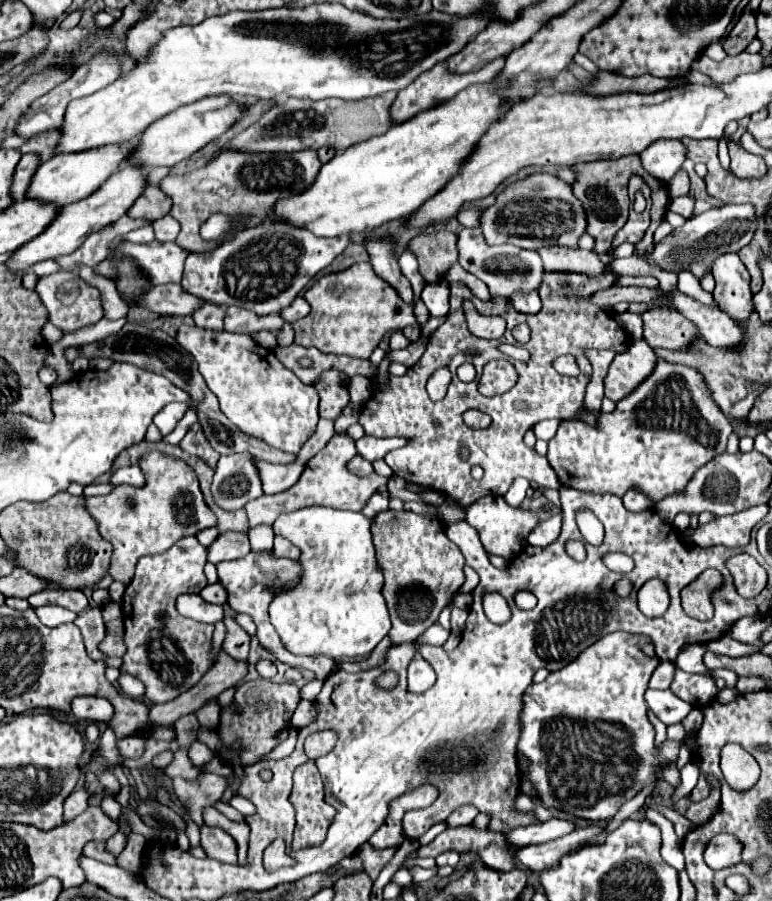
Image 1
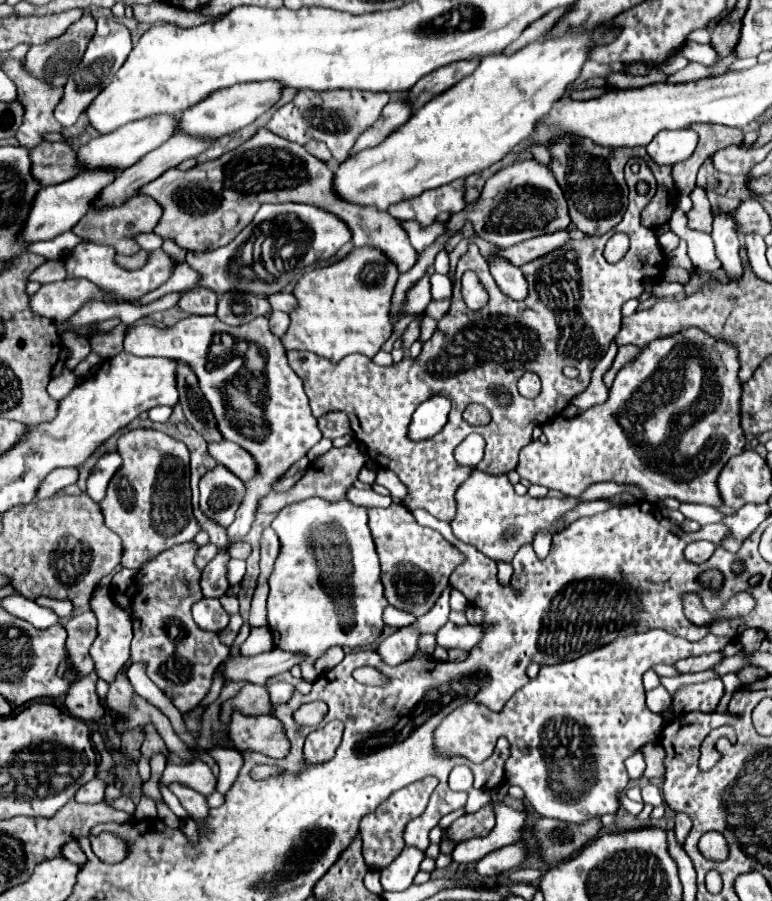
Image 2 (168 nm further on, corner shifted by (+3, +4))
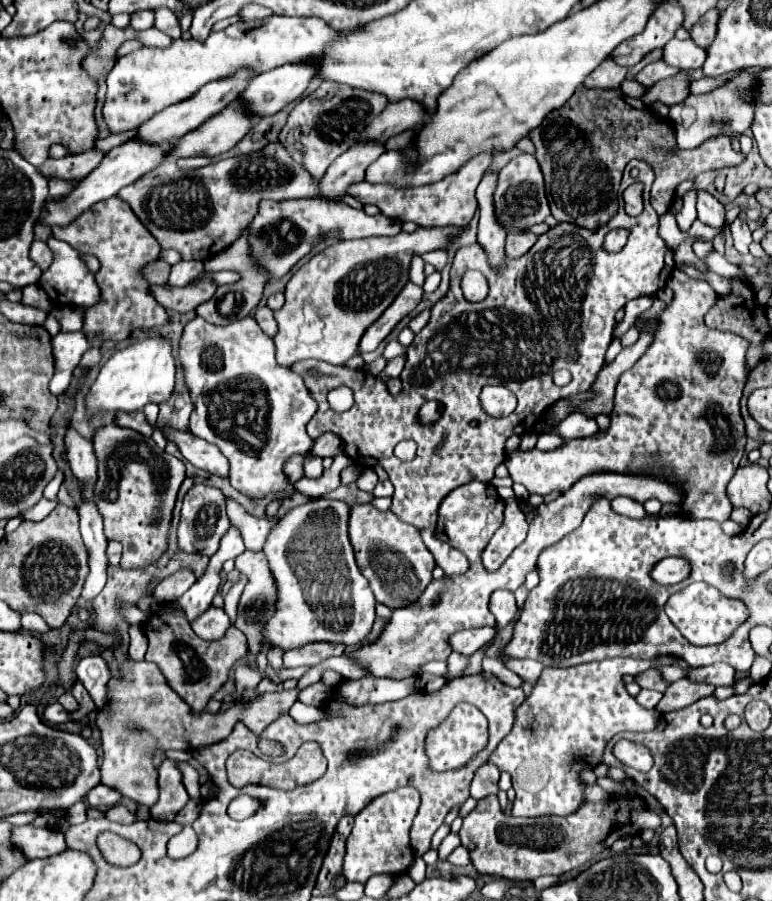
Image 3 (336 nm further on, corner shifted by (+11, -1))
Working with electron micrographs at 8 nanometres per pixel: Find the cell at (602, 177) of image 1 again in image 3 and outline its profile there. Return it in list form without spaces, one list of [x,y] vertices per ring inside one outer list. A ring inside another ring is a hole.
[[[586,87],[576,89],[576,93],[568,99],[568,103],[564,103],[560,109],[554,109],[544,119],[544,123],[540,127],[532,129],[532,133],[530,133],[530,139],[536,145],[536,159],[544,173],[546,197],[550,201],[552,217],[556,221],[580,225],[584,229],[596,229],[600,225],[606,225],[616,215],[616,209],[618,209],[618,187],[620,187],[622,171],[624,171],[626,163],[634,157],[646,161],[654,169],[654,173],[656,173],[654,191],[668,191],[668,201],[666,201],[668,207],[664,205],[664,199],[662,201],[654,199],[654,209],[658,215],[662,215],[666,209],[670,209],[670,205],[674,201],[674,191],[684,179],[694,179],[698,173],[710,171],[710,169],[734,167],[746,159],[744,153],[738,153],[730,147],[728,135],[718,135],[718,137],[706,139],[696,149],[676,153],[676,157],[654,151],[654,149],[662,149],[664,145],[670,145],[672,137],[674,137],[674,129],[670,127],[668,121],[658,119],[650,111],[634,109],[632,105],[626,103],[626,97],[620,89],[586,89]],[[608,121],[616,121],[616,125],[620,125],[620,129],[608,129]]]

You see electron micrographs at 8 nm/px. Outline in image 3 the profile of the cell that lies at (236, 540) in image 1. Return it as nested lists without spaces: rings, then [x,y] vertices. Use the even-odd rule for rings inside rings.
[[[244,551],[236,557],[236,569],[248,577],[248,595],[242,595],[240,597],[240,603],[238,603],[238,619],[236,619],[236,627],[246,635],[248,639],[248,649],[252,655],[256,655],[262,647],[264,637],[262,637],[262,627],[264,627],[264,621],[268,621],[268,617],[272,615],[272,605],[274,605],[274,599],[276,599],[276,585],[272,581],[272,575],[270,575],[270,569],[268,569],[268,561],[264,557],[264,553],[254,553],[254,551]]]

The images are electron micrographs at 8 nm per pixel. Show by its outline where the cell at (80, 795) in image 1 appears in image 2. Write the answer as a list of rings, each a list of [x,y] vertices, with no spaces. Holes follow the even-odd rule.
[[[94,778],[76,792],[76,800],[86,802],[86,804],[102,802],[104,800],[104,790],[106,790],[106,782],[102,778]]]

